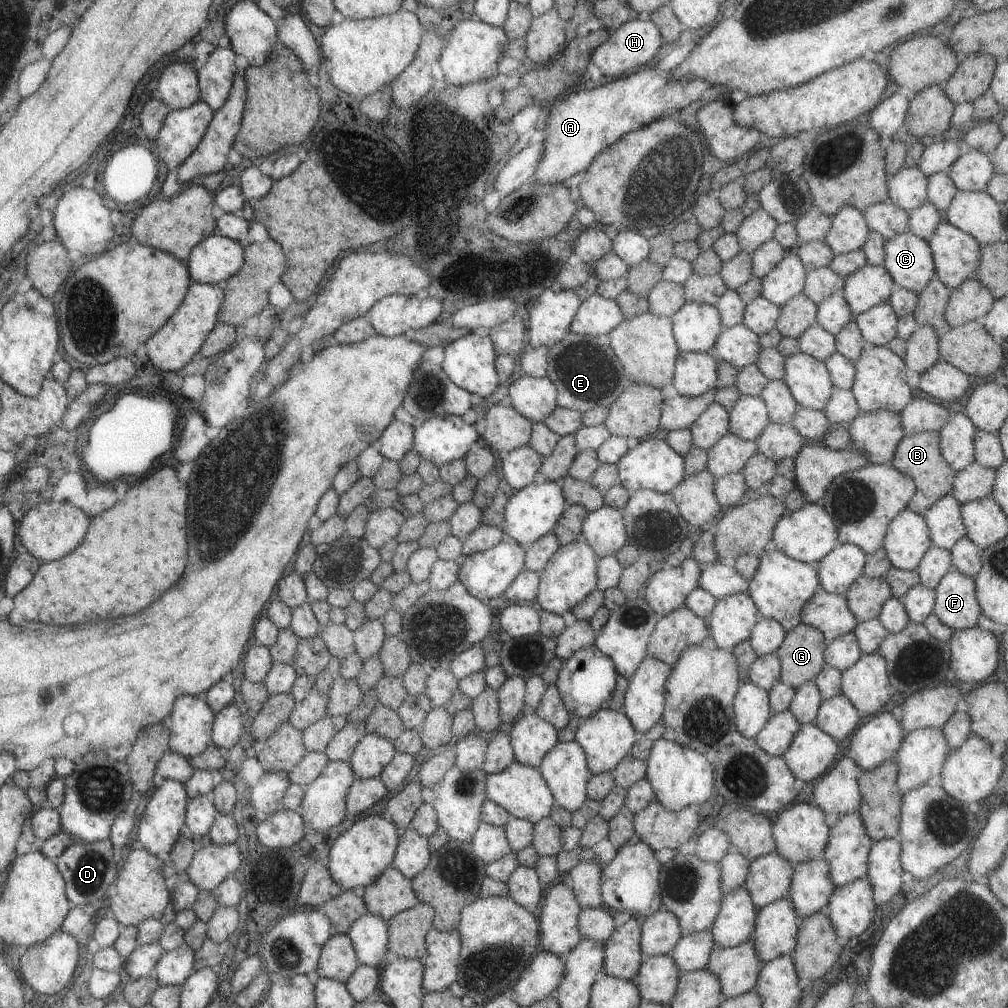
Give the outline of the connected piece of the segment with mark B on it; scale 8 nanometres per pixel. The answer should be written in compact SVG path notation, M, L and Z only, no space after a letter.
M924 431L917 434L904 435L891 458L891 467L909 476L915 486L915 494L911 496L906 509L923 516L925 510L950 492L956 472L941 457L939 452L939 436L937 432Z

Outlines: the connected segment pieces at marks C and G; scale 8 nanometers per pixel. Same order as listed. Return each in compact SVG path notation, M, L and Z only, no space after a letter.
M904 231L884 244L881 265L897 287L915 294L935 277L933 258L925 240Z
M800 623L785 632L786 638L774 654L780 663L778 681L789 688L812 681L823 668L826 642L817 628Z

